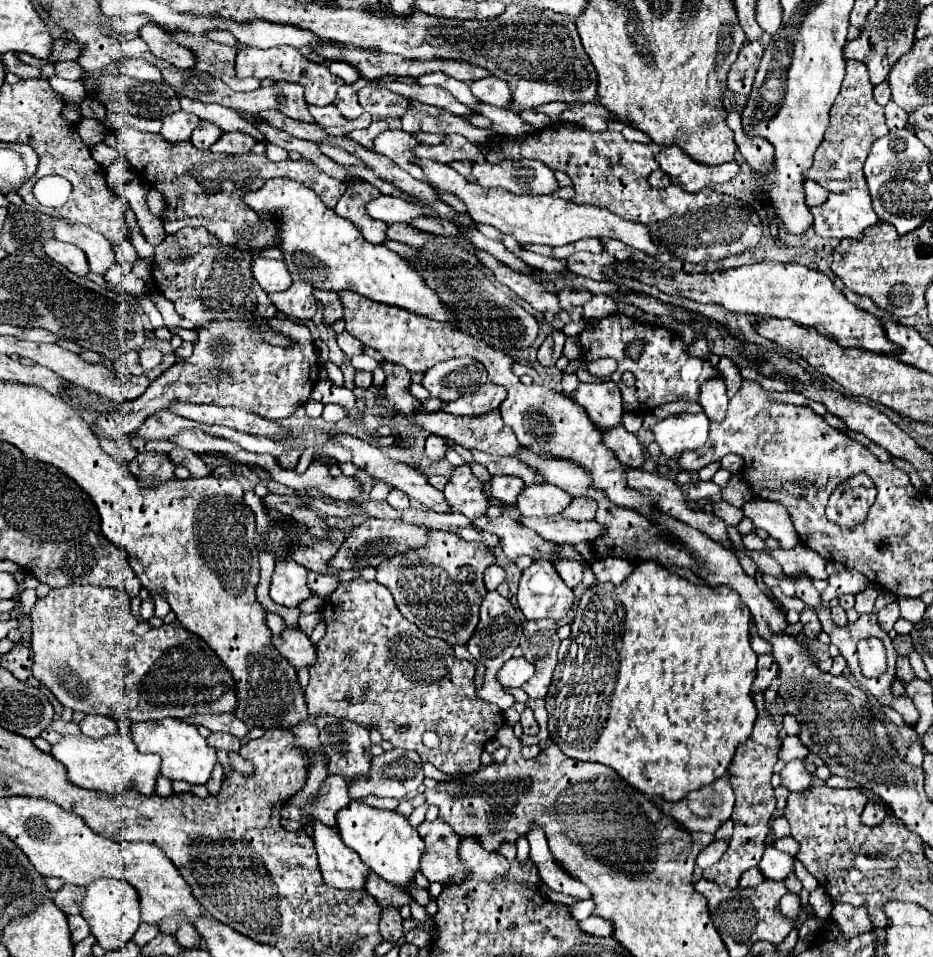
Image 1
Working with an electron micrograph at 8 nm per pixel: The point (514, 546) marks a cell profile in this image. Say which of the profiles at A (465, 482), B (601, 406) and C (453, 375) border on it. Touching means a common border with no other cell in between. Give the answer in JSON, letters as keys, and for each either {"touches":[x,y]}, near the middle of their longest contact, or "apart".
{"A":{"touches":[478,516]},"B":"apart","C":"apart"}

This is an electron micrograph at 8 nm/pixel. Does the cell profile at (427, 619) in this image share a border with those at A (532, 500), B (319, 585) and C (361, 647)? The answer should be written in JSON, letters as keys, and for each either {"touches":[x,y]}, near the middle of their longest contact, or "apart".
{"A":"apart","B":"apart","C":{"touches":[409,619]}}

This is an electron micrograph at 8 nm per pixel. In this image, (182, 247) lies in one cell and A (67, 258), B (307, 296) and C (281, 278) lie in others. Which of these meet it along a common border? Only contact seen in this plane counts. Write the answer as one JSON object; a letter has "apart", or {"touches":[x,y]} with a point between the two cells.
{"A":"apart","B":{"touches":[272,303]},"C":{"touches":[255,279]}}

